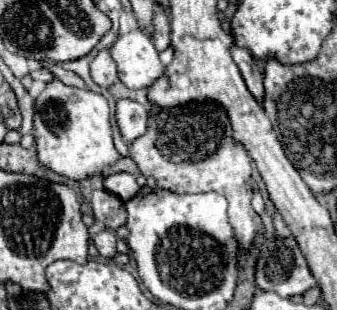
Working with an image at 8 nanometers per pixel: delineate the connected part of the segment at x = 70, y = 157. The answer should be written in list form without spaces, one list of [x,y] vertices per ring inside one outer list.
[[[59,79],[45,85],[45,89],[35,99],[33,113],[33,137],[37,159],[41,165],[51,171],[67,177],[67,179],[87,179],[101,177],[103,173],[121,159],[119,151],[113,145],[113,129],[111,129],[111,111],[109,103],[103,95],[93,93],[89,89],[77,89],[61,83]]]

